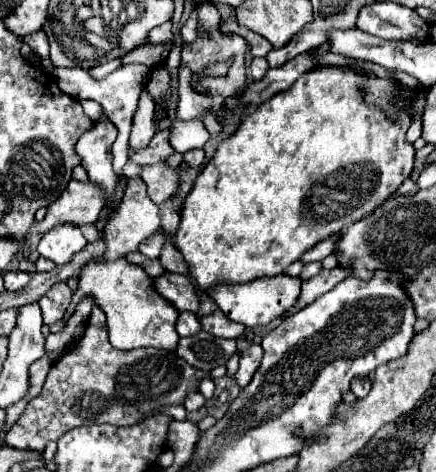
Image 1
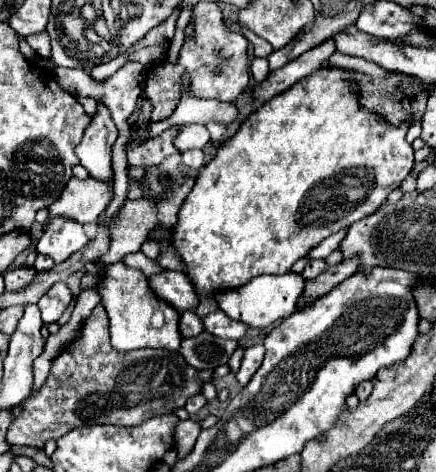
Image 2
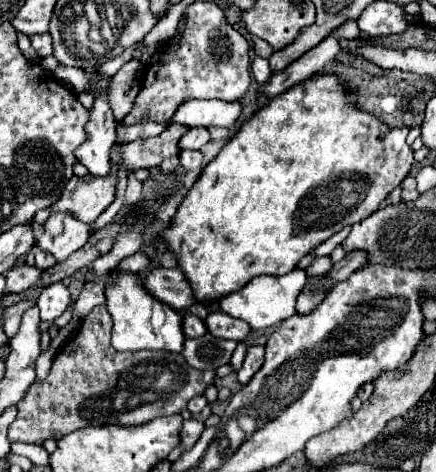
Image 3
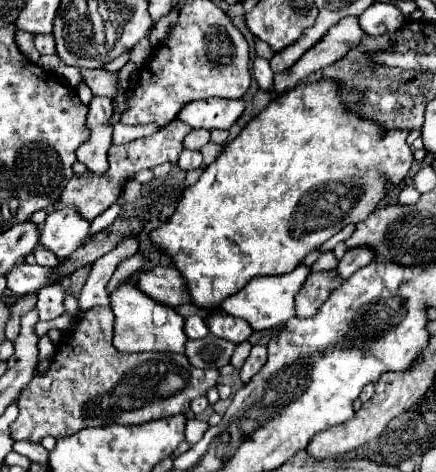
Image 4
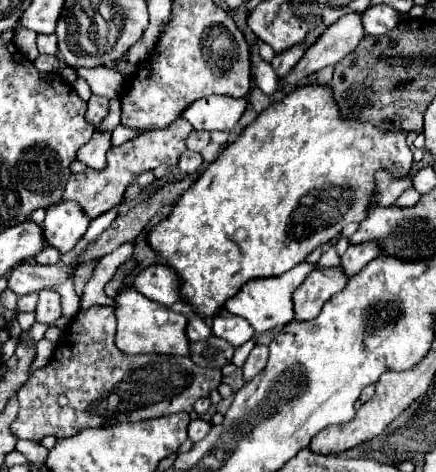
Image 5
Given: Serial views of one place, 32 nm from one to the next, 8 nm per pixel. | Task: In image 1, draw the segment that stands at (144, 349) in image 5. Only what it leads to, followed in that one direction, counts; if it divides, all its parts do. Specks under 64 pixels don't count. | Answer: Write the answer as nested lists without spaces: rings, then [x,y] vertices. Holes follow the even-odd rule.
[[[124,258],[116,262],[104,262],[104,260],[92,260],[84,266],[80,274],[78,292],[72,296],[72,302],[66,310],[63,322],[67,322],[76,304],[82,296],[94,296],[96,306],[100,306],[106,312],[108,318],[108,332],[110,332],[110,344],[118,350],[134,350],[134,348],[164,348],[164,350],[176,350],[178,346],[178,332],[176,332],[176,320],[178,310],[164,302],[164,298],[154,290],[152,278],[146,276],[146,272],[138,266],[128,264]]]

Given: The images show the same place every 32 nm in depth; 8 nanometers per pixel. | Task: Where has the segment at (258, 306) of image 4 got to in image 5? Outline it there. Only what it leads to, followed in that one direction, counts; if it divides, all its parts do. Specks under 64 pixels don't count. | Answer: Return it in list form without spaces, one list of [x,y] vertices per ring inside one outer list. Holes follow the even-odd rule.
[[[300,262],[296,264],[288,274],[284,276],[276,276],[276,278],[260,278],[260,280],[250,280],[248,284],[244,284],[244,288],[232,296],[224,308],[230,314],[242,316],[246,318],[256,332],[268,332],[274,330],[278,326],[286,326],[288,322],[294,320],[294,310],[292,310],[292,290],[298,288],[298,284],[304,282],[304,278],[316,268],[316,264],[310,262]]]

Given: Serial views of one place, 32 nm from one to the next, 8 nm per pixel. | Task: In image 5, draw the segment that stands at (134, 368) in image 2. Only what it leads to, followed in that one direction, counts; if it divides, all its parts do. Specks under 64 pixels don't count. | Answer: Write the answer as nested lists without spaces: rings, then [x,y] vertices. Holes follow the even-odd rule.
[[[92,306],[78,310],[78,314],[64,328],[58,340],[54,352],[56,356],[48,362],[48,366],[36,370],[30,376],[30,380],[18,390],[20,412],[11,424],[13,434],[19,439],[40,442],[44,436],[50,434],[56,438],[66,438],[90,426],[106,426],[106,424],[110,426],[118,422],[136,422],[156,416],[168,416],[174,412],[192,412],[194,402],[198,398],[210,396],[210,392],[216,390],[218,384],[222,382],[220,368],[200,368],[198,364],[182,356],[162,356],[162,354],[128,356],[116,348],[114,336],[116,336],[114,308]]]

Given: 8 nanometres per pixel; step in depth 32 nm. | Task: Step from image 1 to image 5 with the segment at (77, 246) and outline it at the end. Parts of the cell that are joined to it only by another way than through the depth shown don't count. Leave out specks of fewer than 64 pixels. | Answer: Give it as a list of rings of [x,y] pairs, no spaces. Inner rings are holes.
[[[58,202],[46,210],[46,220],[42,224],[44,236],[48,236],[48,246],[60,250],[60,254],[70,252],[86,232],[90,224],[88,214],[78,202]]]

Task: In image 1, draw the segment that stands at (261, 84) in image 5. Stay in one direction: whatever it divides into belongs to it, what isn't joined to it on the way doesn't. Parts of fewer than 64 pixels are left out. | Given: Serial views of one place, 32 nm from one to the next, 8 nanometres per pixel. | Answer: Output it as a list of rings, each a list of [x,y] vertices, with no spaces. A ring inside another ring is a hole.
[[[254,58],[252,64],[250,64],[250,78],[252,78],[254,82],[258,82],[258,80],[262,80],[262,78],[266,76],[266,72],[268,72],[268,62],[266,62],[266,58]]]

